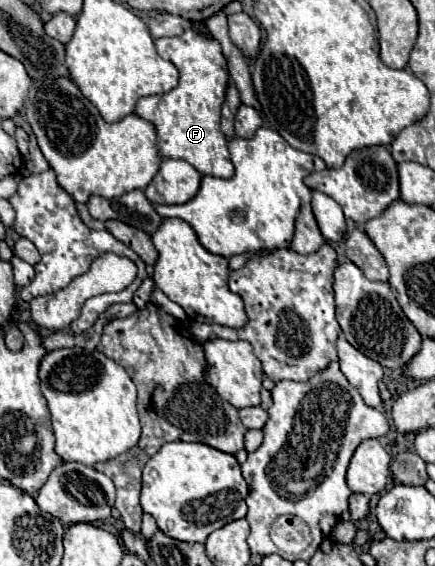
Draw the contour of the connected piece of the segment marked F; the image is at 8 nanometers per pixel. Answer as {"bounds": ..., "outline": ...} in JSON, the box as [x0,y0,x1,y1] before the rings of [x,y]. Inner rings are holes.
{"bounds":[135,29,233,177],"outline":[[[187,29],[179,37],[155,39],[155,49],[163,59],[169,59],[179,69],[179,85],[165,95],[153,95],[137,101],[135,113],[157,129],[157,151],[167,159],[183,159],[191,163],[201,175],[233,177],[233,163],[227,151],[227,139],[221,131],[221,105],[229,85],[229,71],[221,45],[199,33]]]}

